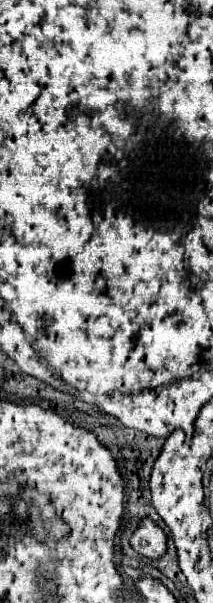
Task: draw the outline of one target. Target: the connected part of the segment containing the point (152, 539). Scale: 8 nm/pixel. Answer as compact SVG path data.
M142 518L142 524L134 530L130 544L132 548L148 560L160 560L166 554L166 534L150 518Z

